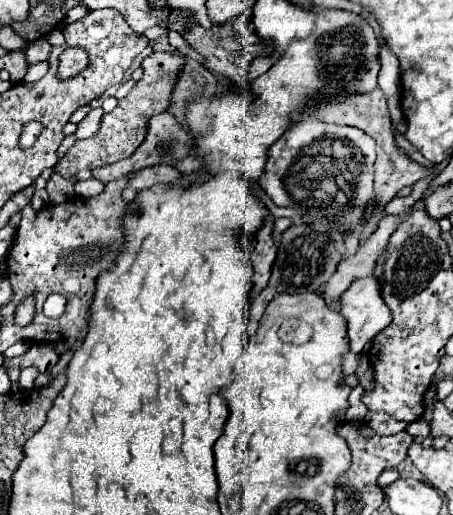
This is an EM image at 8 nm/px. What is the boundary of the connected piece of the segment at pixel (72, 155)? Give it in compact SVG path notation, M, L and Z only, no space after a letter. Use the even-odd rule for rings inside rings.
M151 54L151 56L147 56L141 62L143 78L131 88L131 92L123 100L119 100L119 104L113 112L103 116L99 134L91 140L75 142L65 152L65 156L55 164L53 170L57 174L61 174L63 178L73 178L79 170L93 170L97 166L107 166L111 162L119 162L119 160L131 156L147 136L149 118L155 114L161 114L169 108L171 94L173 94L173 88L179 80L179 72L183 66L185 66L185 58L181 54Z

